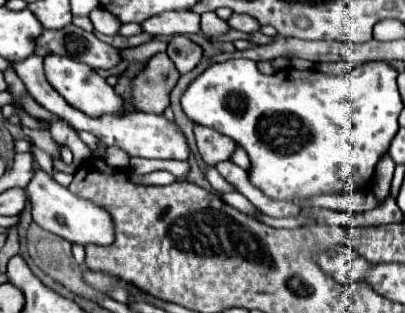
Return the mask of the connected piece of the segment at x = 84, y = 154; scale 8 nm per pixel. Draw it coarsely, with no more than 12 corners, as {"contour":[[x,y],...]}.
{"contour":[[51,122],[53,140],[69,146],[77,164],[91,156],[69,122]]}

